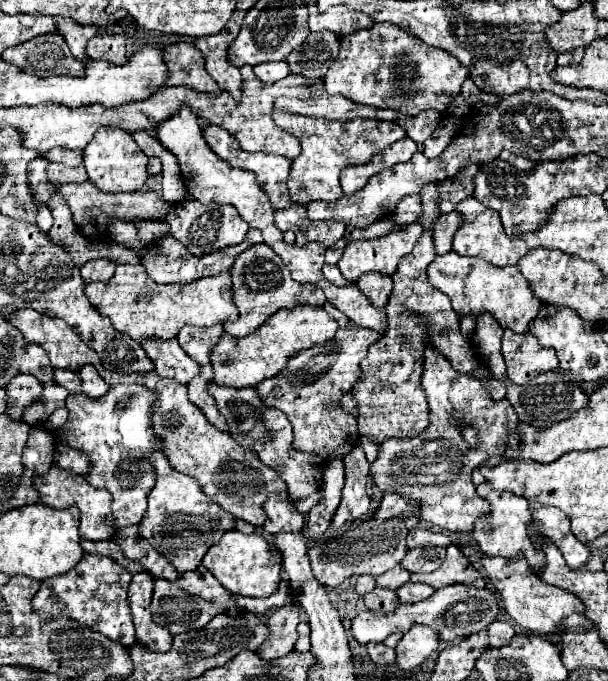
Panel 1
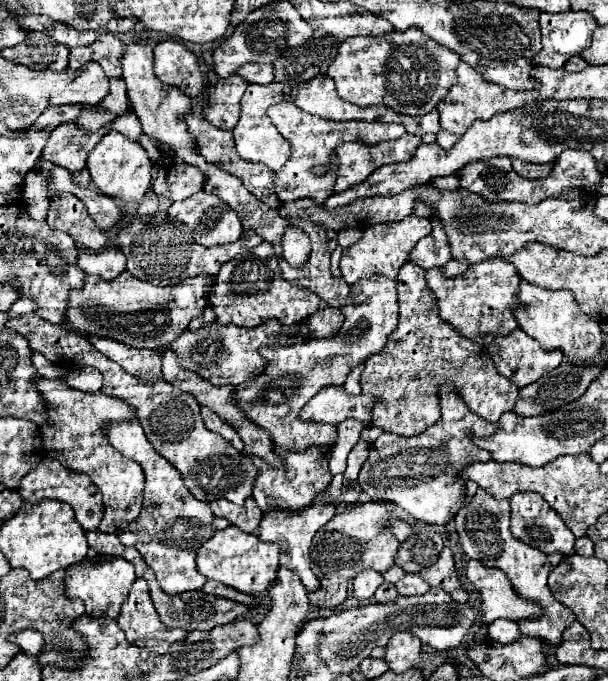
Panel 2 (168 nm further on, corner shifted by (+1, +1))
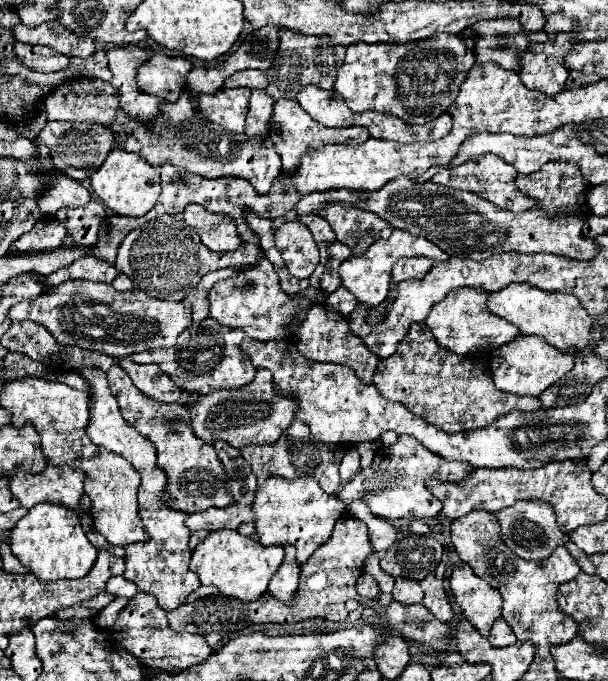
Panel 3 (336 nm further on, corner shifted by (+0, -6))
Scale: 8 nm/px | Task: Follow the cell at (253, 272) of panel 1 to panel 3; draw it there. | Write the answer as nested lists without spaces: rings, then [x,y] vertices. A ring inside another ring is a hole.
[[[262,259],[250,269],[240,269],[232,279],[216,283],[208,295],[208,301],[210,317],[226,327],[242,327],[248,337],[260,341],[292,339],[312,307],[308,297],[290,297],[280,289],[274,265],[268,259]]]

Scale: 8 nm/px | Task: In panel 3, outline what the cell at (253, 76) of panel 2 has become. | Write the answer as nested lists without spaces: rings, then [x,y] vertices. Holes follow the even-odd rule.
[[[248,69],[248,71],[236,71],[226,83],[224,89],[234,89],[234,87],[246,87],[246,89],[266,89],[268,87],[268,79],[262,71],[256,69]]]

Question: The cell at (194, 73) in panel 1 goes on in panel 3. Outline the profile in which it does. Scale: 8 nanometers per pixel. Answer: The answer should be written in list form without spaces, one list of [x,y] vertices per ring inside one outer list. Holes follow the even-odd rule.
[[[154,55],[138,69],[138,85],[144,93],[176,101],[186,91],[186,77],[192,63],[184,57]]]

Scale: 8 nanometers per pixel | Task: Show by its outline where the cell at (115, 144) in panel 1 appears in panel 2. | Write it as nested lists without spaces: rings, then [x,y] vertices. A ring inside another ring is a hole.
[[[111,130],[107,136],[101,138],[101,142],[95,146],[95,150],[87,158],[87,170],[91,174],[93,184],[97,190],[111,198],[121,198],[125,202],[141,202],[145,192],[151,186],[151,170],[153,162],[149,160],[147,152],[139,142],[133,142],[125,138],[123,134]]]

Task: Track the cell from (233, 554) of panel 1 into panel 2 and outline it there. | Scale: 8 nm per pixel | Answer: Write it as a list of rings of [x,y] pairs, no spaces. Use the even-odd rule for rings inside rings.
[[[237,526],[217,530],[199,550],[197,550],[197,570],[209,580],[223,582],[243,594],[259,596],[269,590],[279,568],[279,544],[265,544],[255,534],[247,534]]]

